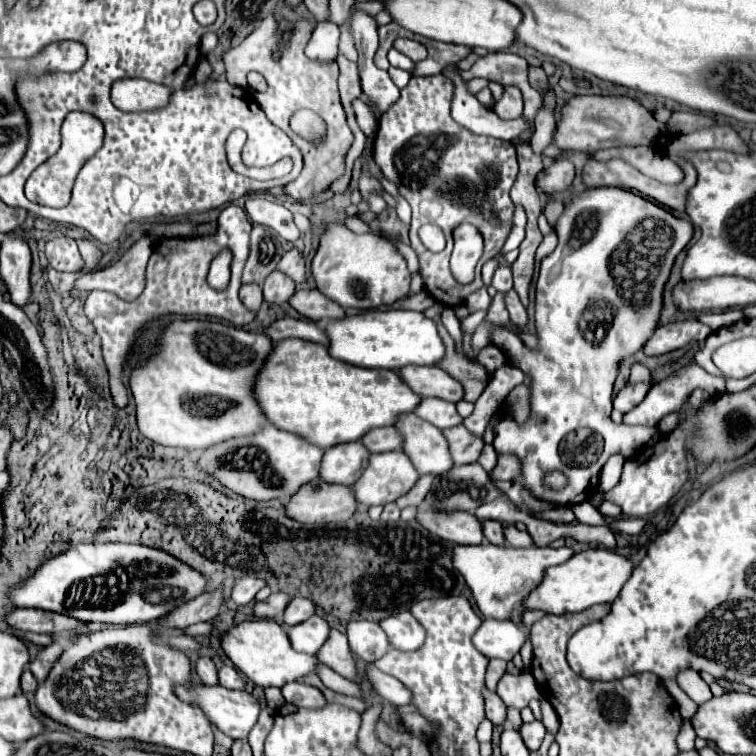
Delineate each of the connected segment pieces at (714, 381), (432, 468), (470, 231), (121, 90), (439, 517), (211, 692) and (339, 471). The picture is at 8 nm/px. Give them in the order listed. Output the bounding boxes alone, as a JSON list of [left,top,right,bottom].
[[623,365,725,427],[395,413,455,477],[451,225,483,283],[111,79,169,111],[417,511,485,545],[175,683,261,739],[321,441,371,485]]

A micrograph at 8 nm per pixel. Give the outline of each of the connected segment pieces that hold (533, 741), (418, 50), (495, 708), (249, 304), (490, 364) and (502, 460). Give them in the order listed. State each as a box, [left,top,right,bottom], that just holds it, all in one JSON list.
[[521,721,547,751],[393,37,427,63],[485,689,507,727],[239,285,263,311],[477,345,507,373],[489,455,519,481]]

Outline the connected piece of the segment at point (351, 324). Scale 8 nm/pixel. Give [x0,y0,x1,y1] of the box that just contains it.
[325,311,445,369]

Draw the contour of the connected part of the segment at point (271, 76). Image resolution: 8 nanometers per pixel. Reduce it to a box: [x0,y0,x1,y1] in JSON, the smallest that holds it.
[223,13,353,201]

